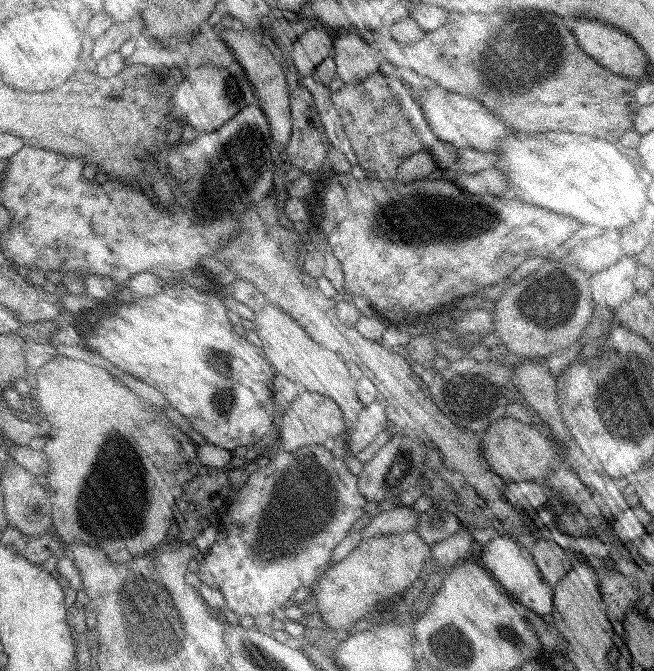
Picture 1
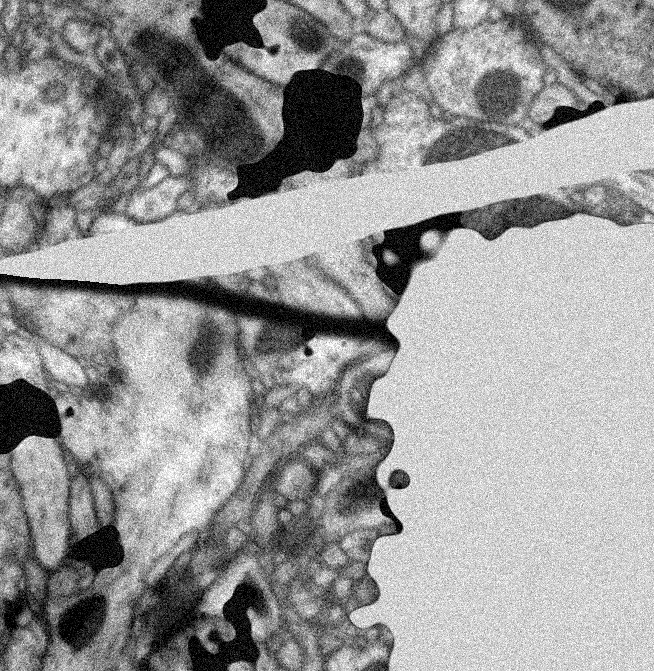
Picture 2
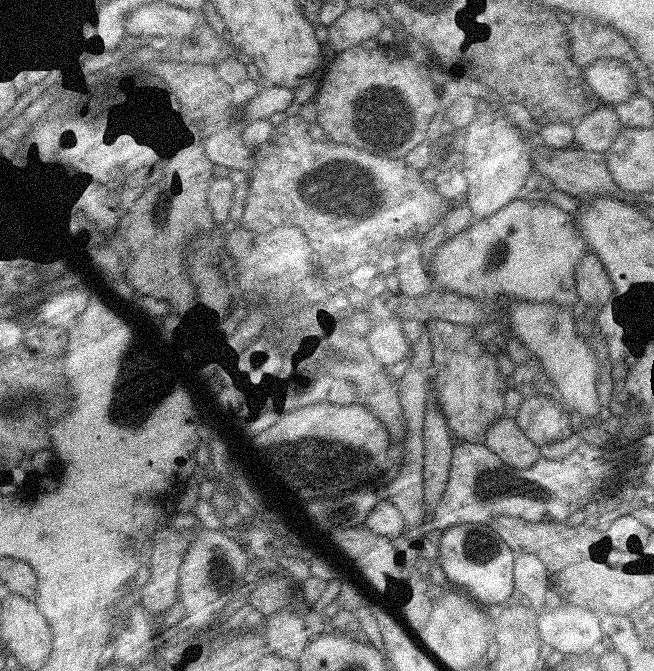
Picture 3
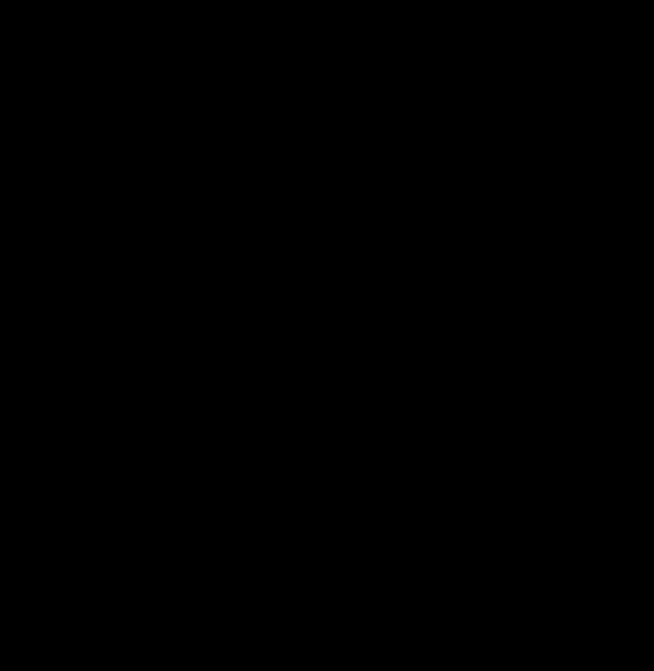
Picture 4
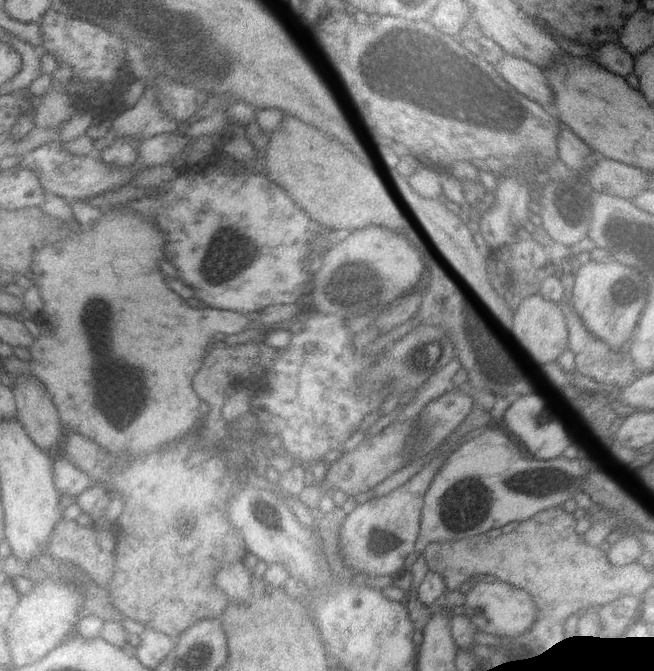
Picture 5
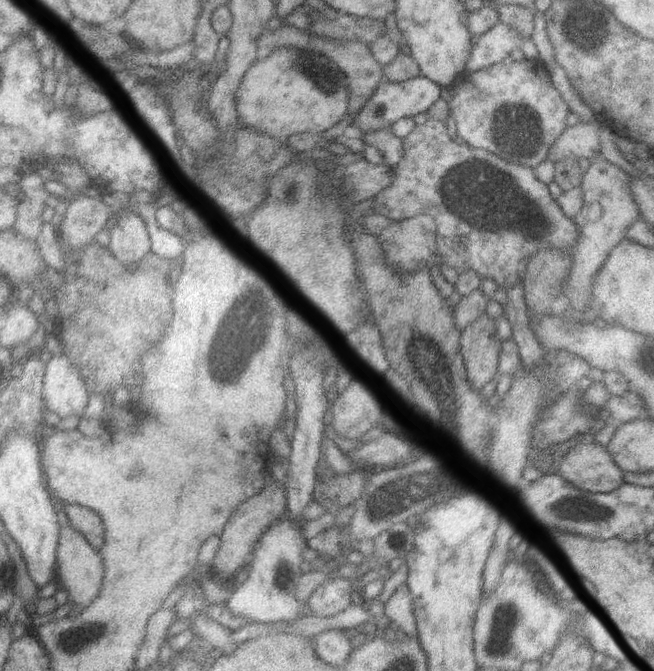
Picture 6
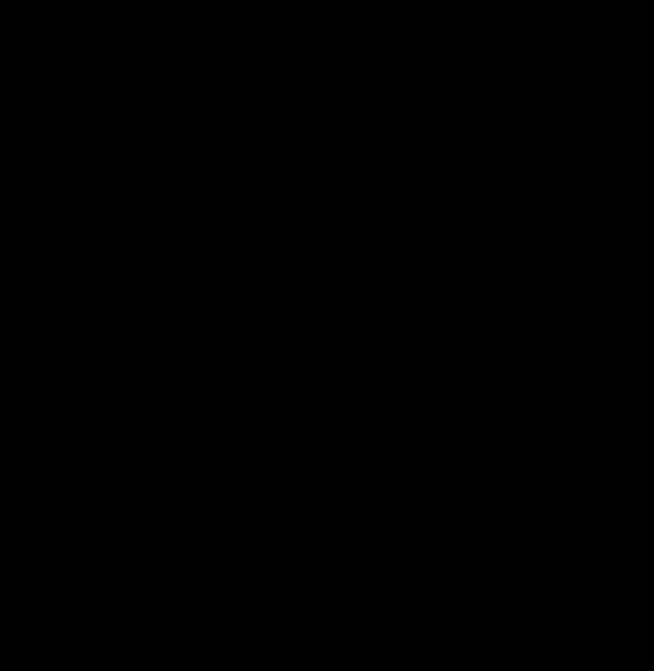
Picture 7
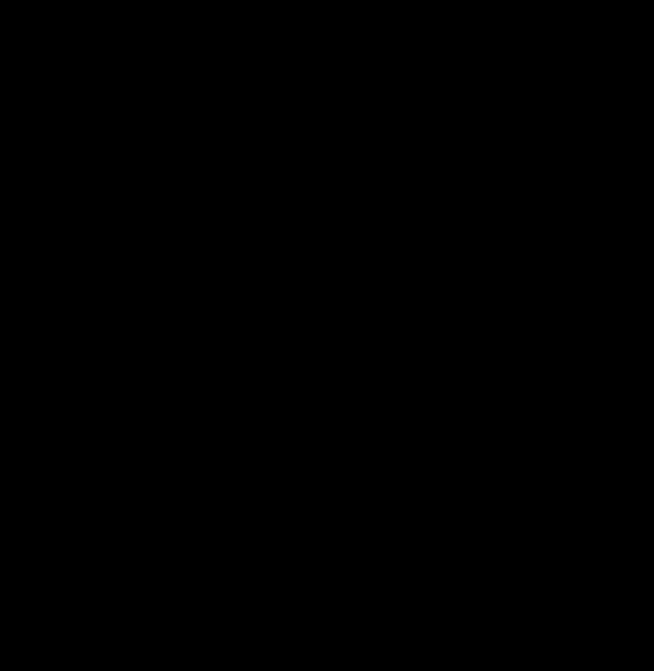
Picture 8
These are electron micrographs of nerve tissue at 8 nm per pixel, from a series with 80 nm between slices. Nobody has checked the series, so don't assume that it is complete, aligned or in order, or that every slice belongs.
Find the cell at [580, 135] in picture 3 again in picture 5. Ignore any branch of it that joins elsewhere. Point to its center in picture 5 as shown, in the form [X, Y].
[642, 30]

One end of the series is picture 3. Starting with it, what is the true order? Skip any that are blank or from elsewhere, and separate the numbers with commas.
3, 6, 2, 5, 1

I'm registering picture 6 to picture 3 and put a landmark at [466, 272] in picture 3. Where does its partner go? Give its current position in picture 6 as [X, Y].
[567, 296]

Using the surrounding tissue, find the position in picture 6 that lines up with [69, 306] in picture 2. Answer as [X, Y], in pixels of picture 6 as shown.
[108, 314]

